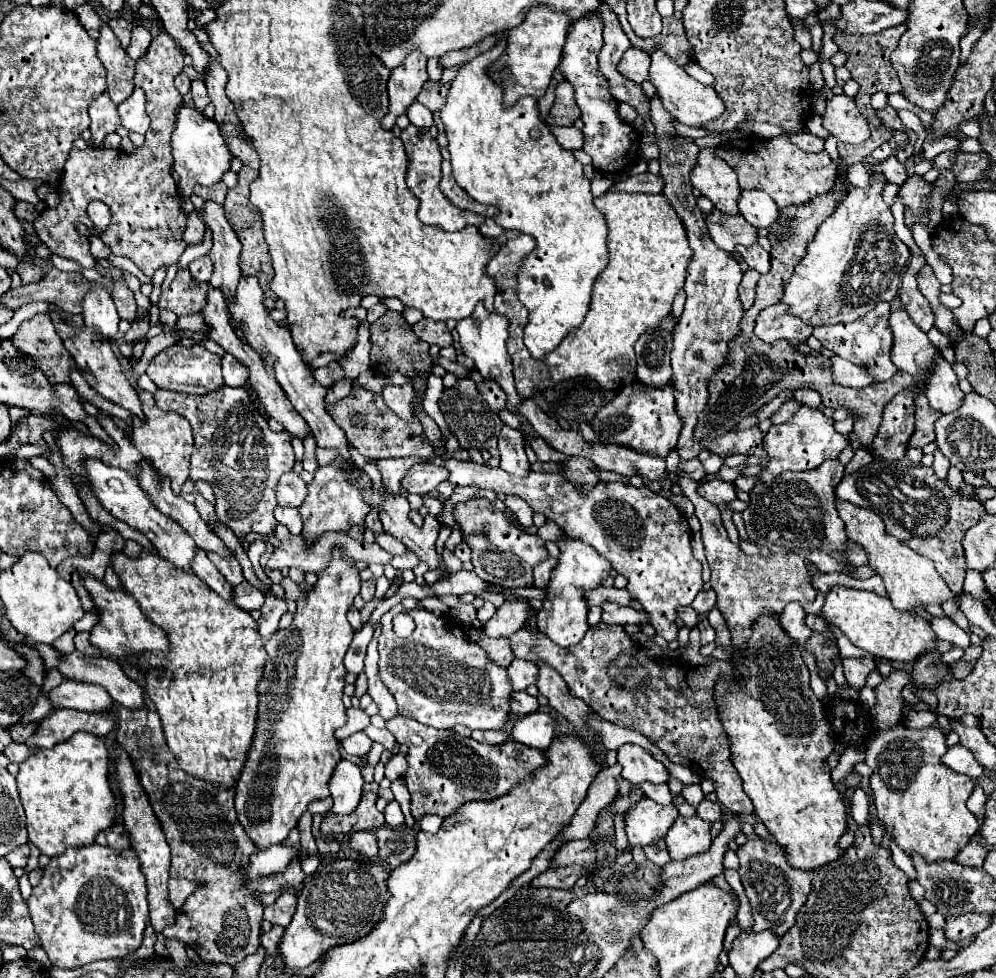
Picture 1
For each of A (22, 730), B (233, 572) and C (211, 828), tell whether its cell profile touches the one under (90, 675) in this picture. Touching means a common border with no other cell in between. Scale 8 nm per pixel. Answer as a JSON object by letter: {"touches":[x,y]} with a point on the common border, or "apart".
{"A":"apart","B":"apart","C":{"touches":[128,707]}}

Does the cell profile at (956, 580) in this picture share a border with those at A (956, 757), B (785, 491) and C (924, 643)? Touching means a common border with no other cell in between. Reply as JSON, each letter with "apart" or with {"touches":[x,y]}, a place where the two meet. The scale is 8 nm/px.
{"A":"apart","B":{"touches":[836,487]},"C":"apart"}

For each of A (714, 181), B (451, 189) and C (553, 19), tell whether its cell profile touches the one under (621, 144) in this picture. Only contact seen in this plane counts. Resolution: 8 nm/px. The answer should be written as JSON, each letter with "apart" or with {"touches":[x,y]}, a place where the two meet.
{"A":"apart","B":"apart","C":{"touches":[563,46]}}

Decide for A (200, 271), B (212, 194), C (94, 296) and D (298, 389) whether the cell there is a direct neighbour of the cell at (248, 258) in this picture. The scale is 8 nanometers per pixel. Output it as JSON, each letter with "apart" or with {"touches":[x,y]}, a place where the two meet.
{"A":"apart","B":{"touches":[225,197]},"C":"apart","D":{"touches":[260,288]}}

